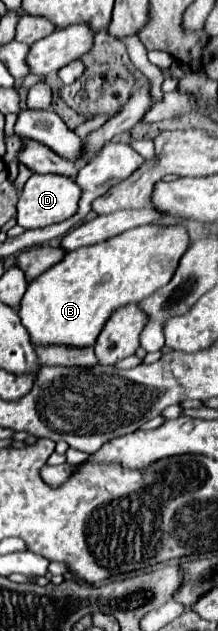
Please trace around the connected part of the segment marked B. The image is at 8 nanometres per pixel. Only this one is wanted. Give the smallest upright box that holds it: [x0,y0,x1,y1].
[19,225,189,347]

